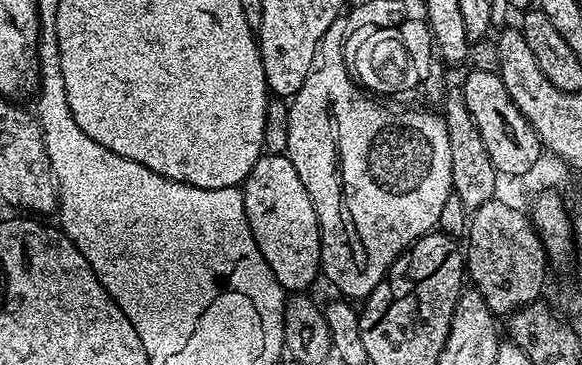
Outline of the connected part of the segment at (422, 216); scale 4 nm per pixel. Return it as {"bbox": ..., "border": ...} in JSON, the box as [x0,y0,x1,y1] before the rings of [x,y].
{"bbox":[284,17,454,301],"border":[[[340,17],[336,21],[332,21],[328,33],[324,33],[324,37],[320,41],[314,70],[304,81],[304,85],[300,85],[298,92],[289,100],[288,145],[284,154],[292,161],[296,174],[300,176],[300,181],[304,181],[304,189],[308,189],[308,197],[312,197],[312,205],[316,209],[318,228],[322,230],[321,274],[338,290],[335,292],[339,296],[350,301],[362,301],[372,293],[372,289],[376,289],[376,285],[380,285],[382,279],[385,279],[390,272],[390,266],[397,261],[398,256],[403,251],[408,250],[420,237],[430,234],[439,226],[438,222],[442,219],[442,210],[445,209],[446,202],[451,202],[454,189],[452,185],[452,149],[448,149],[446,121],[438,111],[433,114],[417,114],[413,109],[395,110],[390,105],[381,107],[382,103],[377,98],[367,94],[356,82],[353,75],[343,71],[344,57],[347,54],[347,47],[345,47],[346,23],[345,18]]]}

